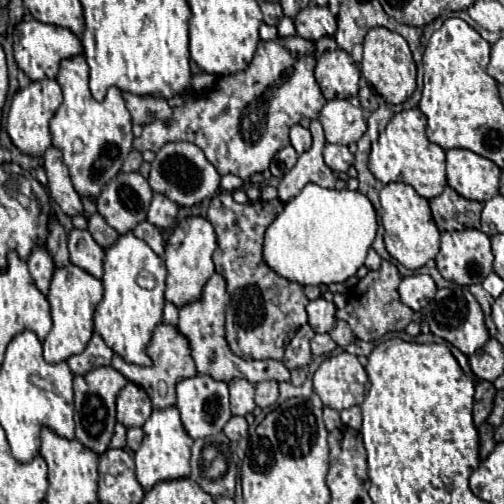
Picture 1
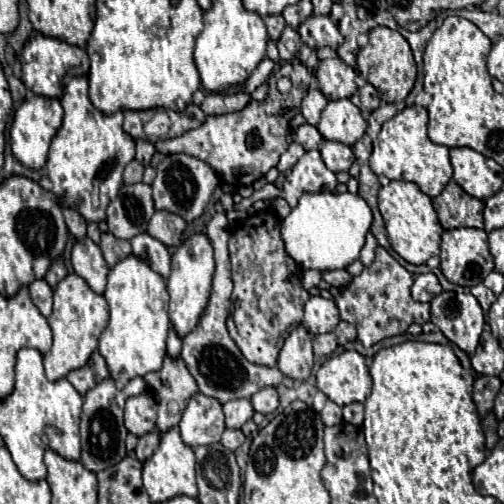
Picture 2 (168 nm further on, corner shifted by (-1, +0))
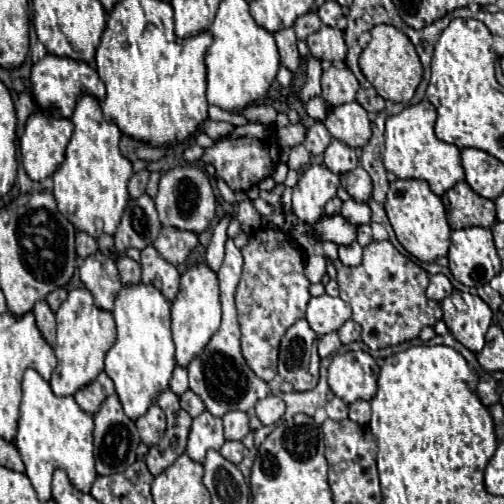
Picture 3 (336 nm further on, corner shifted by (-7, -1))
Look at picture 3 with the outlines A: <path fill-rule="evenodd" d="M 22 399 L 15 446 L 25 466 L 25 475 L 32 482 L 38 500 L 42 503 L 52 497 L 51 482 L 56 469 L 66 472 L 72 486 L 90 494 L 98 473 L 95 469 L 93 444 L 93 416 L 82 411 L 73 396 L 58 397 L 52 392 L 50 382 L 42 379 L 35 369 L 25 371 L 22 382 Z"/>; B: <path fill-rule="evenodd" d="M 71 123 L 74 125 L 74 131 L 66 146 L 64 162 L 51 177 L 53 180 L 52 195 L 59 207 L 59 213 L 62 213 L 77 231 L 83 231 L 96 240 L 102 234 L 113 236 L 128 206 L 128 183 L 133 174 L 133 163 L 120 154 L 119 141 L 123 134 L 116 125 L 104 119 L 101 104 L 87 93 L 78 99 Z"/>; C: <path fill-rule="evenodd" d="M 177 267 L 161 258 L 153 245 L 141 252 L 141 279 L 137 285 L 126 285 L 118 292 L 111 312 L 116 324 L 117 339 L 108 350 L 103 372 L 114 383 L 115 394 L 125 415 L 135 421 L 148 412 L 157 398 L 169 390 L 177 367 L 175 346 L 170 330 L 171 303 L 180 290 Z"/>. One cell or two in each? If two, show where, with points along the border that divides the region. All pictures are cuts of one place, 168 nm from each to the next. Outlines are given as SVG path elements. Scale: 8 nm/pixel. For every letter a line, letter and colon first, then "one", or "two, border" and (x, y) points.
A: one
B: one
C: two, border (141, 282), (151, 284), (170, 304)

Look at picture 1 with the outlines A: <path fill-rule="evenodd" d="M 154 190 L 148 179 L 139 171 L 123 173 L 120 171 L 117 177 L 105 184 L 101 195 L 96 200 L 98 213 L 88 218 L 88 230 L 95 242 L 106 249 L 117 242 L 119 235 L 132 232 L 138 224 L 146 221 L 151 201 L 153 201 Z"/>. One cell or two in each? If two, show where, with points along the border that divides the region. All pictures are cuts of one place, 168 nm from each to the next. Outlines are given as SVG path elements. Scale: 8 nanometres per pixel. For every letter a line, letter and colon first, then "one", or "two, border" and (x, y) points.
A: two, border (98, 212), (109, 224), (120, 234)

